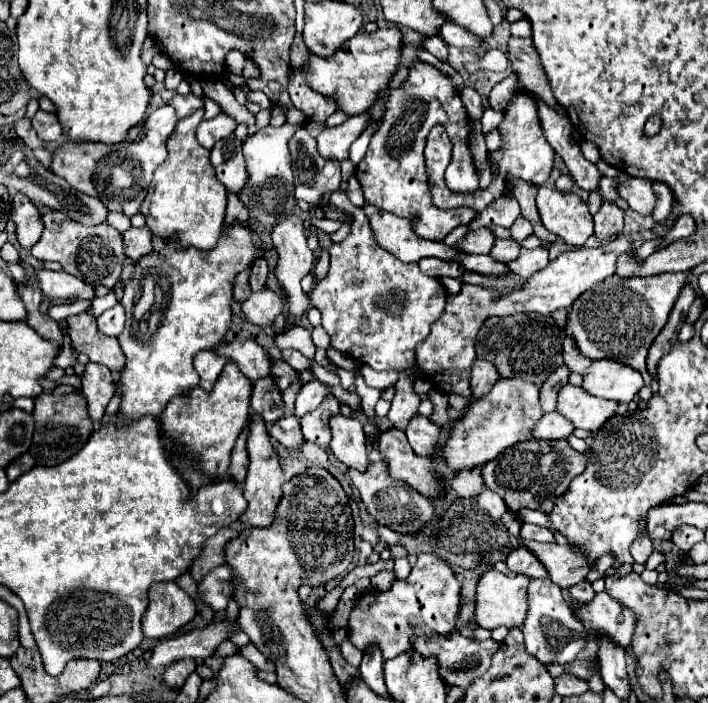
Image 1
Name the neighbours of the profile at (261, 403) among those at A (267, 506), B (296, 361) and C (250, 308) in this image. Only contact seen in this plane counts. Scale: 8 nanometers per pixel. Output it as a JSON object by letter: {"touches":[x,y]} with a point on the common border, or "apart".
{"A":{"touches":[261,417]},"B":"apart","C":"apart"}

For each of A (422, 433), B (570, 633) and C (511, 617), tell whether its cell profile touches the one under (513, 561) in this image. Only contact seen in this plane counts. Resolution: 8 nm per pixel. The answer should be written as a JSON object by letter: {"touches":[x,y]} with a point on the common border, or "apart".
{"A":"apart","B":{"touches":[539,577]},"C":{"touches":[522,574]}}

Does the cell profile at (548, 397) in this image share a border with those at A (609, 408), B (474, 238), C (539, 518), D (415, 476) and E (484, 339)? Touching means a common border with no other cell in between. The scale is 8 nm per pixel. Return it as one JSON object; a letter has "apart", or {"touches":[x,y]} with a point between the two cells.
{"A":{"touches":[557,396]},"B":"apart","C":"apart","D":"apart","E":{"touches":[550,374]}}

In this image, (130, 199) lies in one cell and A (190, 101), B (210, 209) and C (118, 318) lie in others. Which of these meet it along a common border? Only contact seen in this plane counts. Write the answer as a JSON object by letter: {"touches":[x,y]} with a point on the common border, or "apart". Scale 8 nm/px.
{"A":{"touches":[174,109]},"B":{"touches":[158,165]},"C":"apart"}

